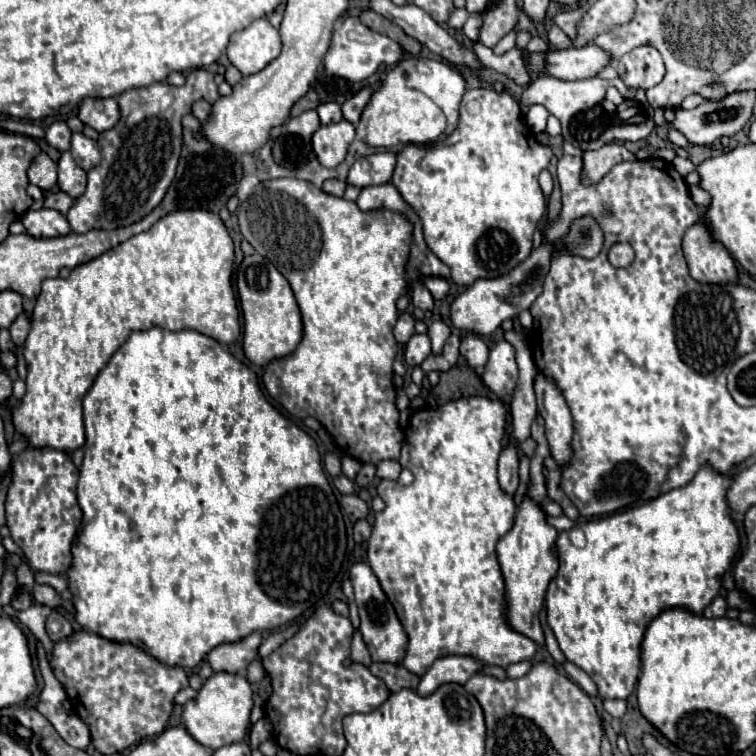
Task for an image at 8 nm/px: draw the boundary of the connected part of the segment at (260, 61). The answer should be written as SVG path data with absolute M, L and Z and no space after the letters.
M254 20L248 28L234 32L228 44L228 60L244 74L250 76L270 64L282 50L278 30L266 20Z

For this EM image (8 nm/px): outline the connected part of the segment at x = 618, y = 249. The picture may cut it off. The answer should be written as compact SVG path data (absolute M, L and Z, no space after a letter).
M616 243L608 252L608 260L616 268L626 268L634 260L634 250L628 243Z

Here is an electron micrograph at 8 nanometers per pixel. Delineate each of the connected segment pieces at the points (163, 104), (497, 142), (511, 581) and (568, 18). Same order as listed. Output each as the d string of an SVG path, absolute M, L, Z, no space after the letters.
M192 70L186 76L186 84L180 88L156 82L146 88L126 90L118 96L120 122L112 130L100 134L98 148L102 152L102 162L88 172L86 192L74 200L74 206L66 214L76 234L130 226L162 202L174 180L180 158L180 118L190 114L192 104L200 98L210 104L220 98L214 76L206 70Z
M476 88L476 90L468 90L462 98L462 116L458 122L456 132L448 138L446 144L426 144L426 146L416 146L416 144L408 144L400 154L398 154L398 164L392 176L392 184L402 192L404 200L418 212L418 216L422 218L422 226L424 226L424 238L428 248L444 262L450 266L452 270L452 280L460 286L470 286L474 284L474 280L478 278L496 278L502 274L508 274L514 266L518 266L532 250L532 234L540 222L540 218L544 216L544 206L546 206L546 198L540 190L538 184L538 174L548 168L552 158L552 150L548 146L542 146L536 142L534 134L528 132L528 128L522 122L522 114L518 112L518 102L512 98L510 92L496 92L494 88Z
M526 492L518 506L512 530L506 532L496 544L498 562L502 566L502 574L504 574L504 582L506 582L508 622L512 624L514 630L532 638L540 646L544 646L544 632L542 632L538 614L544 606L546 588L558 572L558 558L554 554L556 538L558 538L558 530L546 522L546 512Z
M581 7L569 9L554 16L552 22L554 22L556 26L560 26L570 38L576 38L576 26L583 15L584 10Z

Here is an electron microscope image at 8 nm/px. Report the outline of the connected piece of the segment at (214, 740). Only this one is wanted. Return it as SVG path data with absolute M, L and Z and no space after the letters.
M214 672L200 688L198 696L184 704L182 720L186 724L186 730L200 742L206 744L210 750L222 748L222 744L242 742L250 728L250 710L254 688L246 680L244 674L228 674L228 672Z

